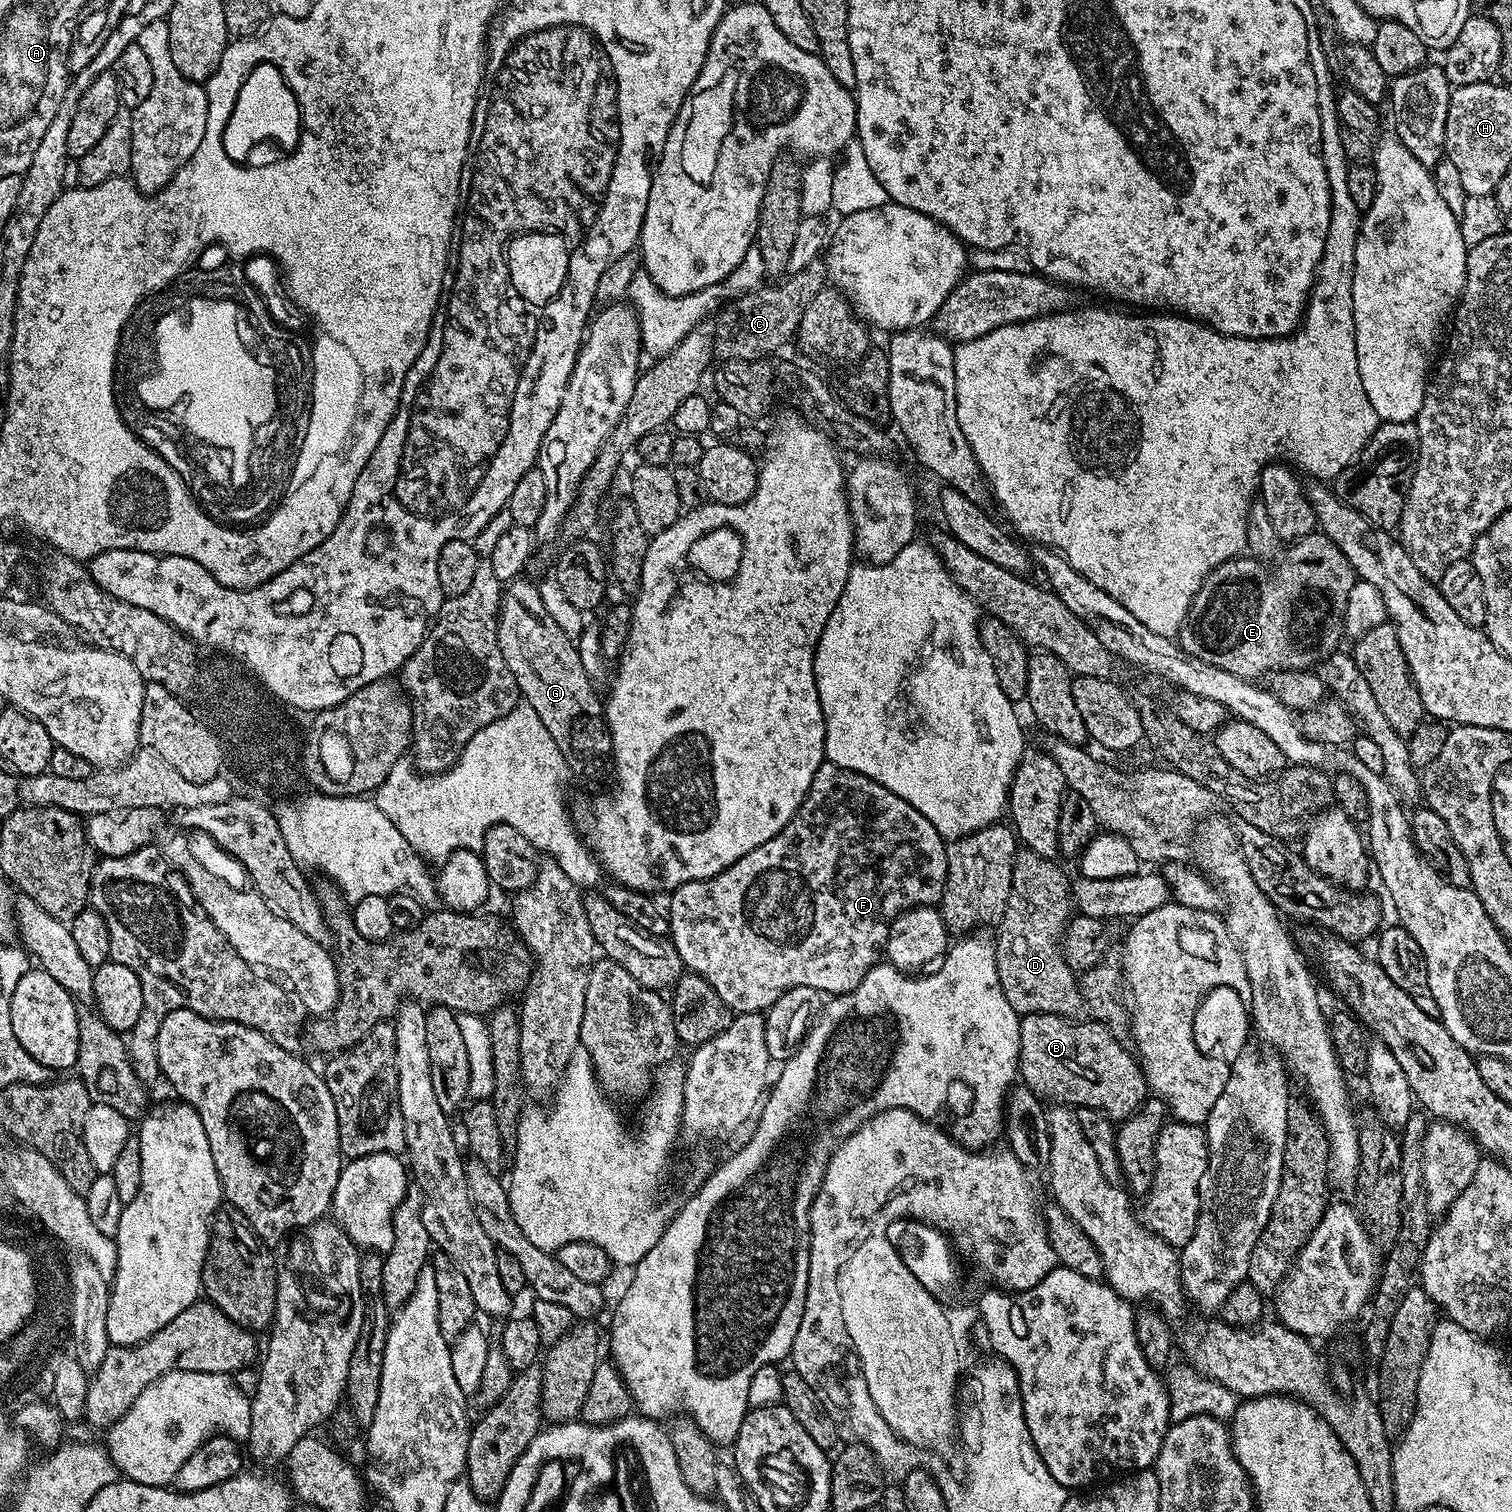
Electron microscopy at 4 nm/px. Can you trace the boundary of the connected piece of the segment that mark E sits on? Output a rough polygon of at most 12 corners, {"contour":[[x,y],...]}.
{"contour":[[1319,530],[1273,572],[1241,554],[1178,643],[1243,680],[1341,647],[1358,579]]}

